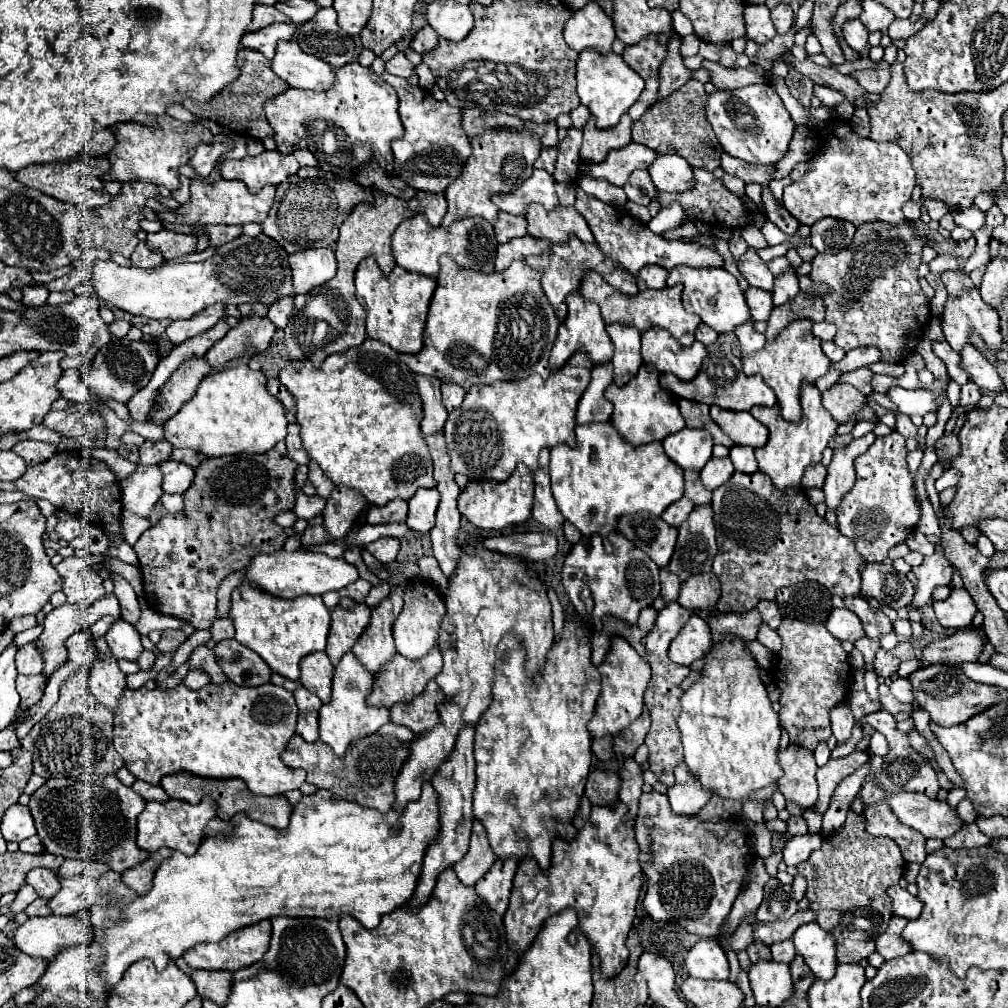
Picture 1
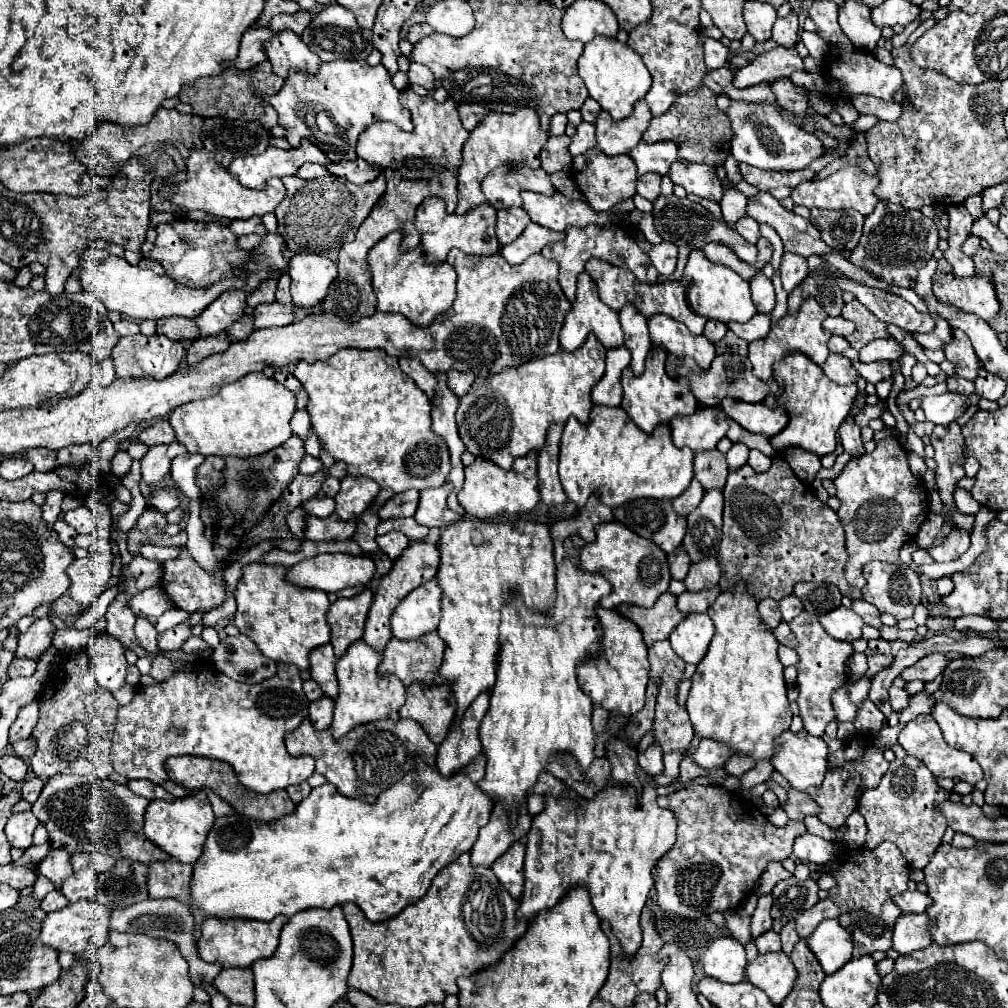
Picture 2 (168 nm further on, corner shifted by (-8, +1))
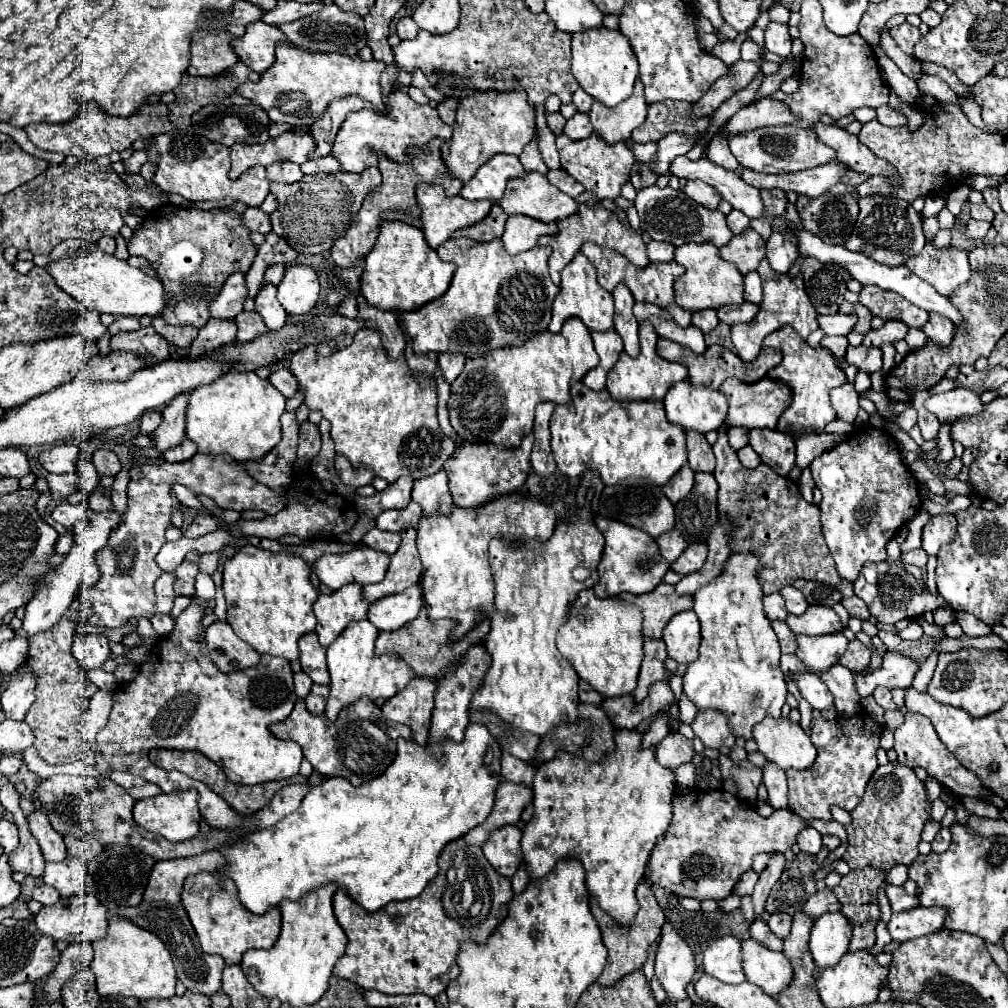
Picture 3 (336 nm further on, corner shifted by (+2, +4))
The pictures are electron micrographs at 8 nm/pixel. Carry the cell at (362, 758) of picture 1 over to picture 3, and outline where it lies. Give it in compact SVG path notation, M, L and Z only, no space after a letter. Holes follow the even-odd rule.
M299 699L287 721L271 725L271 733L279 739L299 743L305 759L323 777L345 777L355 787L365 785L387 771L387 767L395 759L399 737L405 737L409 741L413 739L407 725L385 719L381 709L373 701L355 701L355 705L343 709L341 717L331 723L325 715L311 715L305 709L305 701Z

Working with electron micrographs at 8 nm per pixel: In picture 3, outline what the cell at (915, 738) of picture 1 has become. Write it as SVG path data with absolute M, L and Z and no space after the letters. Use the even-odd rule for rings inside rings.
M907 711L905 713L905 721L895 729L895 747L897 751L897 761L901 765L907 765L907 767L923 767L929 777L935 777L943 787L951 789L953 793L957 793L959 797L965 797L965 795L971 795L971 797L981 797L987 795L989 791L981 785L981 781L977 779L977 775L969 769L965 769L955 757L953 753L941 743L941 739L937 737L937 731L935 727L931 725L931 721L923 715L917 715L917 713L911 713Z

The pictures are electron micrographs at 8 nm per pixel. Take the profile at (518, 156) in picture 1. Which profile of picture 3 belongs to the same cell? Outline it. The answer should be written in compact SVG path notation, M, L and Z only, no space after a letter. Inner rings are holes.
M515 87L511 93L475 93L459 101L453 137L441 147L441 157L451 179L459 179L465 185L493 155L521 155L535 137L535 109L527 103L527 93L521 87Z

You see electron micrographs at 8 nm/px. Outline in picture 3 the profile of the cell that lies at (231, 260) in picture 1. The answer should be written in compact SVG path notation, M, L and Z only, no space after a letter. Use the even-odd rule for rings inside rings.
M67 239L59 243L49 255L47 269L55 283L81 301L87 309L95 309L99 313L125 315L125 317L141 317L141 315L159 315L169 301L165 299L163 283L137 267L131 267L127 261L117 259L115 255L107 255L95 243L85 243L81 239Z

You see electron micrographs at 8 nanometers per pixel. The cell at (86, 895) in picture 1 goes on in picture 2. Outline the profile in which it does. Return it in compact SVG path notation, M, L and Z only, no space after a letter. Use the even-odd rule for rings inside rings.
M87 864L61 884L61 892L65 894L65 898L69 902L77 902L81 898L93 900L95 892L97 892L95 884L97 884L97 872L91 864Z

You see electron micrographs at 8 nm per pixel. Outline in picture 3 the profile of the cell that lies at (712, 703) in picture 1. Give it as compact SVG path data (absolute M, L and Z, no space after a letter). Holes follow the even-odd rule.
M735 553L725 563L721 577L701 587L693 599L693 611L701 623L701 649L697 661L689 663L683 675L683 693L703 709L717 709L727 715L735 737L753 739L753 725L767 715L781 717L787 685L779 669L779 641L761 605L763 591L757 583L757 557Z

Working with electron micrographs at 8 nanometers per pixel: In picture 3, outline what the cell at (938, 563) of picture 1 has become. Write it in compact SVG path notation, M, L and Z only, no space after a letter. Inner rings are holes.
M935 515L923 529L923 549L927 551L927 555L937 555L943 545L955 539L955 533L955 515Z

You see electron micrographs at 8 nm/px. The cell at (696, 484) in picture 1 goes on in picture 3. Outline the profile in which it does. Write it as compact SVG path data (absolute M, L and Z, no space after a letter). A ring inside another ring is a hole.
M687 433L687 453L689 453L689 467L705 473L713 473L715 469L715 455L711 445L707 443L705 435L701 433Z

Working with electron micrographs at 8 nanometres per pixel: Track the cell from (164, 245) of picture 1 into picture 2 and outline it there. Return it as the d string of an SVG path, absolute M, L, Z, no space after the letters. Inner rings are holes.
M179 218L171 224L157 224L157 240L153 250L143 254L147 260L155 260L165 268L165 274L171 276L177 284L187 284L187 288L207 288L223 276L231 276L231 268L247 256L247 250L237 246L237 236L219 222L193 222L189 218Z

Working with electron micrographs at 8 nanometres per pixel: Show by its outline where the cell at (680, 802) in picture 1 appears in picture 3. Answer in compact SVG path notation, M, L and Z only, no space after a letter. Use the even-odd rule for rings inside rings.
M705 709L705 713L699 711L695 721L691 723L691 729L695 731L695 737L703 741L705 747L729 747L731 749L735 745L735 737L729 733L725 715L713 709Z

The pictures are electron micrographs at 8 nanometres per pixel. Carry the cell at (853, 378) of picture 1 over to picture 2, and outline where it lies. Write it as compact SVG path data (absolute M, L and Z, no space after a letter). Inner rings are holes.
M879 360L879 362L871 362L871 364L863 364L863 362L853 362L855 370L867 380L867 382L881 382L881 380L889 380L893 370L891 370L891 362L887 360Z

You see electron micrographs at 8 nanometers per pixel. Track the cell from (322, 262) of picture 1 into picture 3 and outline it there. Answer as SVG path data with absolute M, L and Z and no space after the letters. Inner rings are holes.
M309 265L287 267L279 287L277 299L289 315L309 313L319 299L319 275Z

